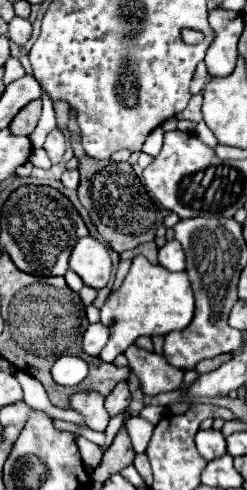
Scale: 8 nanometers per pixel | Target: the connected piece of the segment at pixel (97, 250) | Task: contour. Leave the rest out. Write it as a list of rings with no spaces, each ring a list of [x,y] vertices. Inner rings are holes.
[[[90,235],[78,239],[70,255],[70,269],[80,275],[84,285],[94,289],[106,287],[112,271],[108,249]]]

